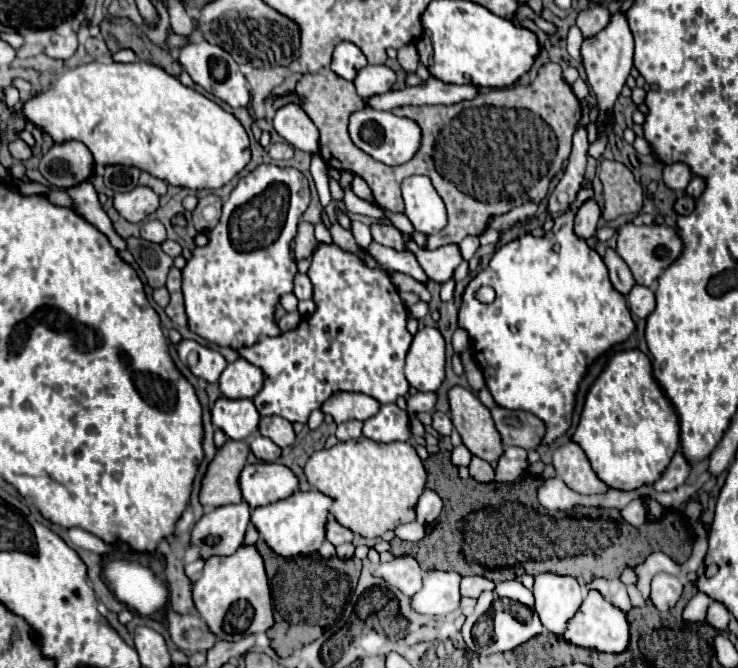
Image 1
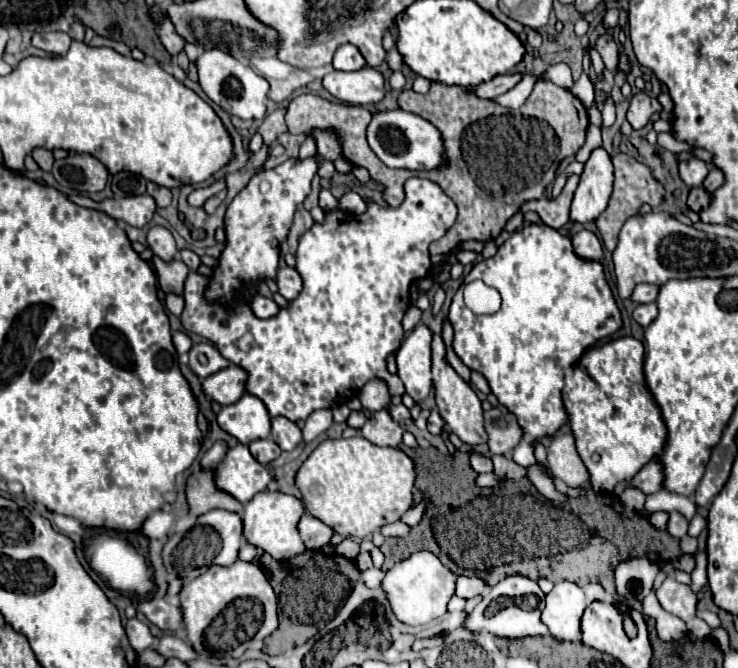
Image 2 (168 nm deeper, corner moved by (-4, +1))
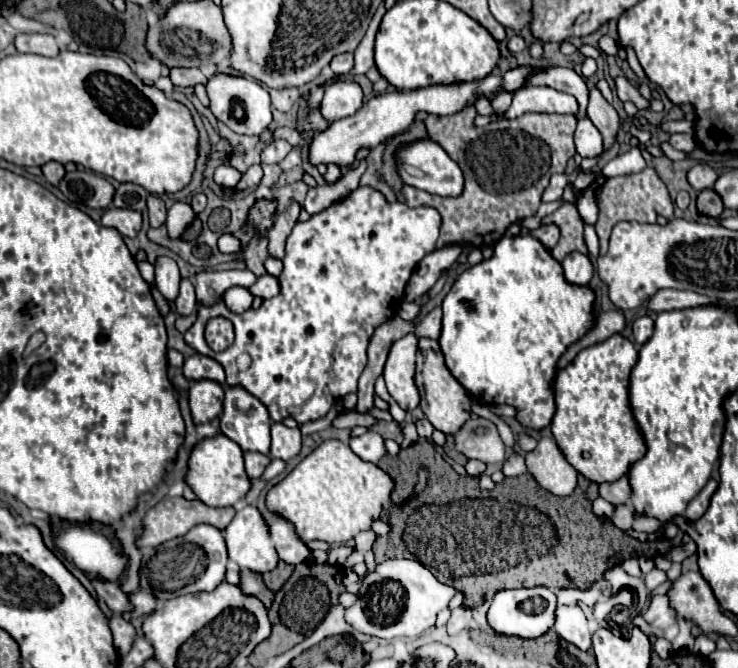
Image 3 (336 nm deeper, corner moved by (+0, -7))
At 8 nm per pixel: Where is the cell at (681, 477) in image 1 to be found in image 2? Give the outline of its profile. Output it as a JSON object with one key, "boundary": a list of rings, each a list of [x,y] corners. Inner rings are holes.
{"boundary":[[[655,459],[655,461],[649,461],[637,475],[633,475],[631,479],[619,483],[615,487],[615,493],[621,495],[625,489],[629,487],[637,487],[639,491],[643,491],[645,495],[653,495],[657,493],[659,489],[663,489],[663,471],[661,471],[661,463]]]}

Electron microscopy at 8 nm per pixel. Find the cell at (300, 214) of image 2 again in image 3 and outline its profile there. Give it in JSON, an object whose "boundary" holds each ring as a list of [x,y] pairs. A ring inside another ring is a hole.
{"boundary":[[[293,203],[285,213],[277,215],[273,227],[269,229],[267,239],[269,239],[269,253],[273,257],[283,259],[283,255],[285,255],[285,241],[291,235],[295,223],[299,221],[299,211],[301,211],[301,207],[297,203]]]}

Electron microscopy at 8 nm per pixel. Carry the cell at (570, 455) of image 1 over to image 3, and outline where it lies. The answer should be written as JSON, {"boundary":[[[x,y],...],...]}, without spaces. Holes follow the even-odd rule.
{"boundary":[[[543,437],[537,449],[525,455],[529,473],[537,483],[559,497],[569,497],[577,487],[577,471],[569,465],[559,445],[551,437]]]}

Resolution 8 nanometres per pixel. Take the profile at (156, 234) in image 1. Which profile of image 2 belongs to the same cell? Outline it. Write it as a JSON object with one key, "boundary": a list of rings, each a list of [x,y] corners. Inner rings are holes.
{"boundary":[[[153,227],[147,235],[147,241],[149,241],[149,247],[151,251],[163,259],[163,261],[173,261],[175,255],[177,255],[177,247],[175,247],[175,239],[173,235],[165,229],[165,227]]]}

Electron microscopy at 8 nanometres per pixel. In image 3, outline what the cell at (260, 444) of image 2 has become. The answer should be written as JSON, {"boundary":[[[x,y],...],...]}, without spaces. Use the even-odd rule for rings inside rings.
{"boundary":[[[245,453],[245,469],[247,469],[247,475],[251,479],[255,477],[261,477],[265,467],[271,463],[271,459],[267,455],[261,455],[261,453]]]}

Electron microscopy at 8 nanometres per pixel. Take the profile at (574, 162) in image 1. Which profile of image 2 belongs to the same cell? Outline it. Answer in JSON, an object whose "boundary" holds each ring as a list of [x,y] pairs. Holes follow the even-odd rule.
{"boundary":[[[571,175],[559,197],[555,197],[553,201],[551,199],[529,201],[521,207],[520,211],[523,213],[537,211],[545,225],[561,231],[569,223],[569,205],[573,199],[573,191],[577,189],[577,183],[579,183],[579,175]]]}

